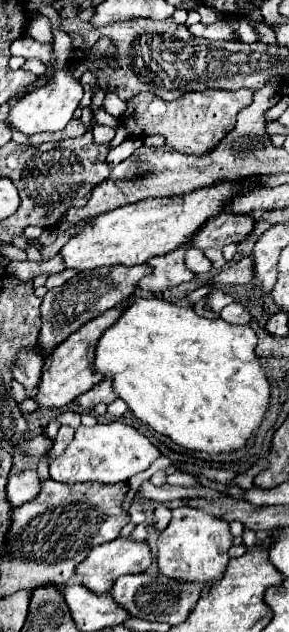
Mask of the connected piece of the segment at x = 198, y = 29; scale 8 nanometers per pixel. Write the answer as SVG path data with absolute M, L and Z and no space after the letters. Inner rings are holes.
M219 21L219 23L213 23L213 25L203 25L203 23L195 23L191 27L187 27L191 35L195 37L203 37L203 39L211 39L211 41L221 41L221 39L237 39L237 35L233 33L233 29Z

